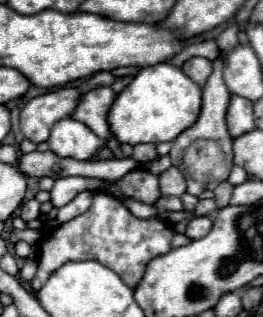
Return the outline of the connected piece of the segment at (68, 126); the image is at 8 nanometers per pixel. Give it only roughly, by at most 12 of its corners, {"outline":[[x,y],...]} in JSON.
{"outline":[[73,117],[51,129],[49,147],[59,157],[95,159],[105,145]]}

